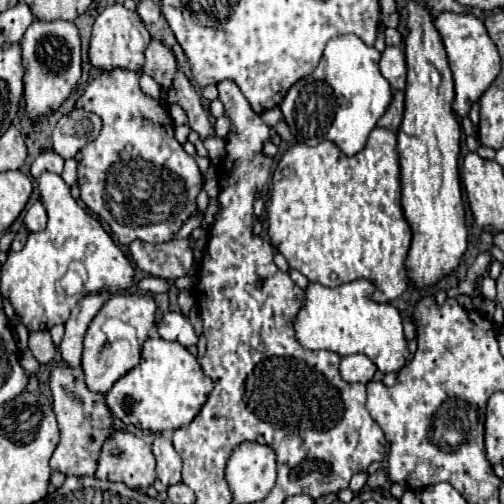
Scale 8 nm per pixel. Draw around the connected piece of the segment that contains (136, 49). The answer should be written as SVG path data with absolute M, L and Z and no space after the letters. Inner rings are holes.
M115 3L115 5L105 7L103 13L99 13L99 17L95 19L91 45L89 45L89 61L95 69L105 71L105 73L115 67L123 67L123 69L141 73L145 49L147 49L149 41L151 41L151 35L145 29L137 11L129 11L121 3Z

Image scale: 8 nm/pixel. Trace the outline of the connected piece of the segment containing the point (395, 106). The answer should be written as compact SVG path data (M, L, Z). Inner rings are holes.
M393 91L393 101L389 105L389 109L385 111L385 115L379 119L379 127L387 127L391 131L397 131L403 119L403 91Z

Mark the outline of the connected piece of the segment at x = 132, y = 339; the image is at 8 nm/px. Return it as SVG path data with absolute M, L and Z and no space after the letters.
M111 295L91 321L83 341L83 373L91 391L105 395L127 371L139 365L141 347L155 325L155 301L147 295Z

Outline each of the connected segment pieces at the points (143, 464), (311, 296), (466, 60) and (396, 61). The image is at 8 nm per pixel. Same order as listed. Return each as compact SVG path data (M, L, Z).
M129 431L111 433L103 443L95 477L121 481L131 489L145 491L155 481L155 457L151 445Z
M367 279L343 283L339 287L323 287L311 283L305 289L305 305L295 319L295 335L307 349L327 349L337 355L367 355L383 373L399 371L407 361L407 339L401 325L401 315L391 303L371 299L375 285Z
M441 13L435 19L435 27L441 33L449 67L453 71L453 81L455 81L455 101L453 101L453 111L459 117L467 117L471 111L471 105L481 99L483 91L491 87L491 83L497 79L501 71L501 59L497 53L495 43L489 39L483 21L475 15L457 15L457 13Z
M385 47L381 53L381 75L391 83L393 89L405 87L405 57L399 47Z

